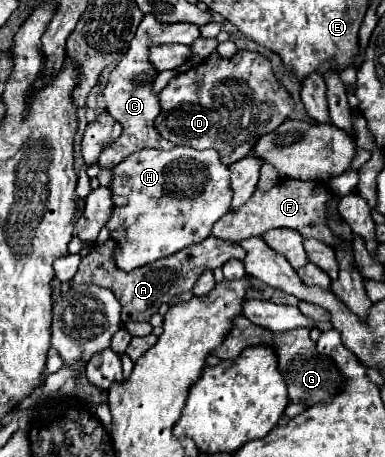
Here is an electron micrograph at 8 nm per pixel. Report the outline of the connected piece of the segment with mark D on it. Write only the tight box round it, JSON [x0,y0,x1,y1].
[154,50,294,166]

